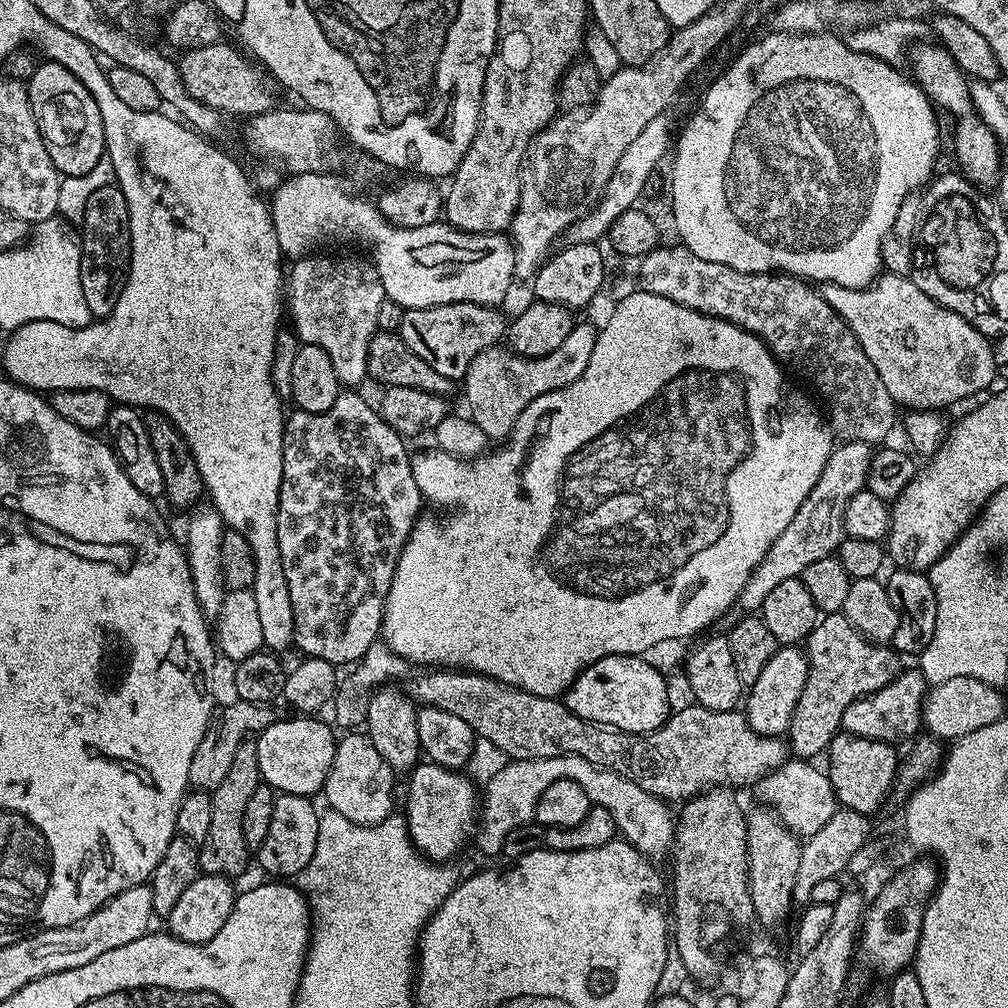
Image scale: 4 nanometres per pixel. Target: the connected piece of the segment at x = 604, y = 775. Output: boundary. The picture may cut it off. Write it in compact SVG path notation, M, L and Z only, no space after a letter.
M555 756L554 758L534 758L533 760L509 759L508 764L502 766L502 770L498 770L498 774L494 774L494 778L490 778L488 784L483 785L482 803L478 808L478 827L474 832L477 846L486 855L499 857L504 850L506 834L510 834L510 830L514 830L518 826L533 823L538 798L546 790L546 786L559 780L578 782L578 786L582 786L582 790L586 790L590 802L595 807L605 808L610 814L610 818L614 818L614 826L624 843L632 844L641 854L649 858L669 855L674 844L674 812L668 809L671 807L660 797L651 796L646 790L642 790L642 786L622 778L617 772L612 772L608 768L600 768L596 764L586 762L586 758L578 758L577 756Z

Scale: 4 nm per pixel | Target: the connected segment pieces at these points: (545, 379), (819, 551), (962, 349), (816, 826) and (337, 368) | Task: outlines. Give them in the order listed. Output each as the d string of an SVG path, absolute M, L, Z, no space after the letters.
M573 323L570 334L566 334L566 342L562 342L558 350L533 360L518 356L504 346L482 350L482 354L470 362L462 381L471 420L482 426L482 434L486 434L489 441L507 441L511 437L512 427L516 425L516 419L522 410L526 410L526 406L530 406L530 402L534 402L534 398L565 388L583 374L590 362L590 354L594 354L597 335L595 327L592 329L588 324Z
M853 441L833 447L818 482L814 482L814 490L810 490L806 502L802 502L790 526L786 526L786 530L778 534L766 558L752 571L746 586L740 591L739 607L759 609L766 594L770 594L770 590L774 590L778 582L803 577L806 566L810 566L810 562L818 562L818 558L826 558L839 549L840 541L844 536L846 506L850 498L854 498L854 494L865 491L873 455L874 448L871 444Z
M881 275L866 288L847 288L837 284L825 284L822 288L824 301L845 323L848 324L856 341L862 346L866 358L874 362L882 386L890 390L890 398L908 410L945 410L959 400L968 400L988 388L996 375L996 354L989 337L983 336L966 318L946 310L931 300L908 276Z
M794 758L764 776L754 786L759 799L757 801L772 809L780 821L800 838L809 838L818 832L838 809L838 801L827 773L816 766L811 761Z
M313 254L310 256L301 256L295 261L296 264L292 268L292 273L286 276L286 312L292 315L291 331L295 332L297 341L300 344L313 344L314 346L322 346L322 350L326 350L326 354L330 356L330 362L334 364L334 374L344 386L360 386L363 380L368 376L368 347L372 341L372 337L376 335L378 329L378 310L382 310L382 302L385 300L384 287L378 278L376 268L367 259L355 260L352 256L320 256L324 254Z

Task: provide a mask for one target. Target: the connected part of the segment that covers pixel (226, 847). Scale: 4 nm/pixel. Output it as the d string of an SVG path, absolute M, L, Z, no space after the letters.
M255 739L243 740L234 750L234 762L226 770L226 778L211 789L212 809L210 810L210 834L206 834L203 844L199 845L200 871L214 876L236 878L236 875L250 864L250 851L242 834L242 812L246 802L251 800L257 787L262 784L258 770L258 754Z

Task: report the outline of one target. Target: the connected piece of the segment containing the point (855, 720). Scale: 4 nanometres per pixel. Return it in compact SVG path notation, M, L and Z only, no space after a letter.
M920 670L901 671L889 684L882 686L882 690L862 695L853 704L846 706L840 723L841 729L849 736L883 740L885 744L891 745L907 736L915 737L922 728L925 695L926 681L923 673Z

